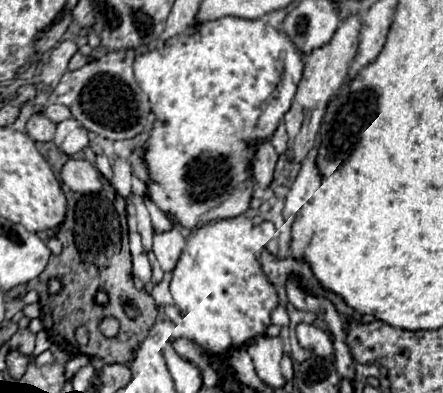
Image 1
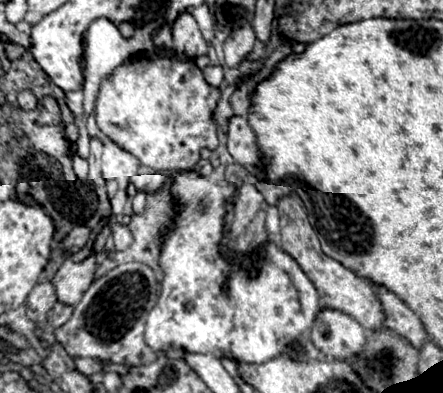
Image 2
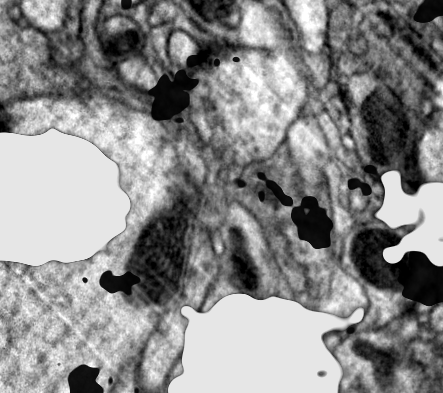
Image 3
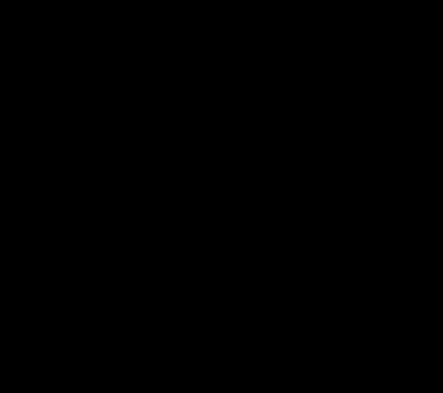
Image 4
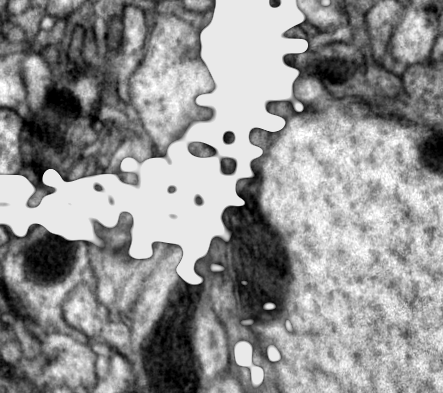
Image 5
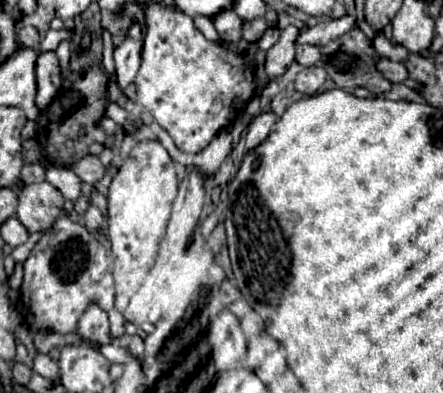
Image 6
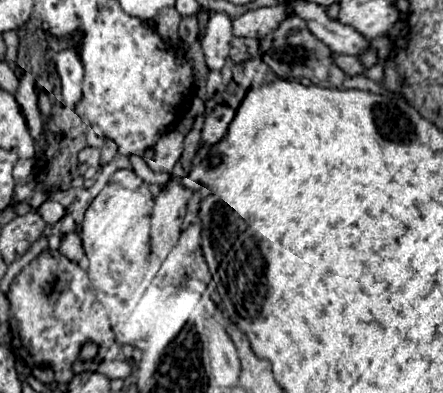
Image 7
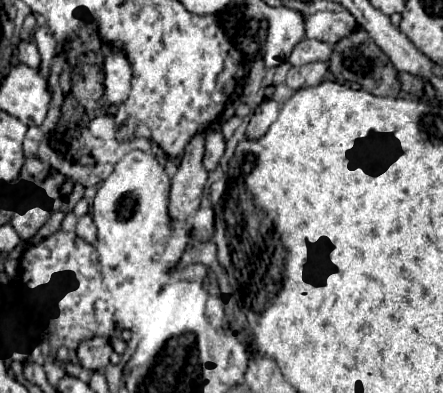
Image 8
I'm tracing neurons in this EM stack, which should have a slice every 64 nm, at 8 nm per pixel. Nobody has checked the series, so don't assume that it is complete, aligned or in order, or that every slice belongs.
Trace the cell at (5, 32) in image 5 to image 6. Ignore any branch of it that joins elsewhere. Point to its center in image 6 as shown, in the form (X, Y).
(29, 36)

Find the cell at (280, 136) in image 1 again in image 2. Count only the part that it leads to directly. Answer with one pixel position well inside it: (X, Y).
(273, 216)

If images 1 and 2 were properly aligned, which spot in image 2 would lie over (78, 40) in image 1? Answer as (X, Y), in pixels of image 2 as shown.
(92, 390)

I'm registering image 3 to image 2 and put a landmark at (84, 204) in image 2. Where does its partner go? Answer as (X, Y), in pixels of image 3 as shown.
(380, 148)

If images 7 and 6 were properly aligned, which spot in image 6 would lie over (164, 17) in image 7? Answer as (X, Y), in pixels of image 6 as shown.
(228, 19)

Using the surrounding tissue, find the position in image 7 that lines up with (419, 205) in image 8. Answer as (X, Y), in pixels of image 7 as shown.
(374, 195)

